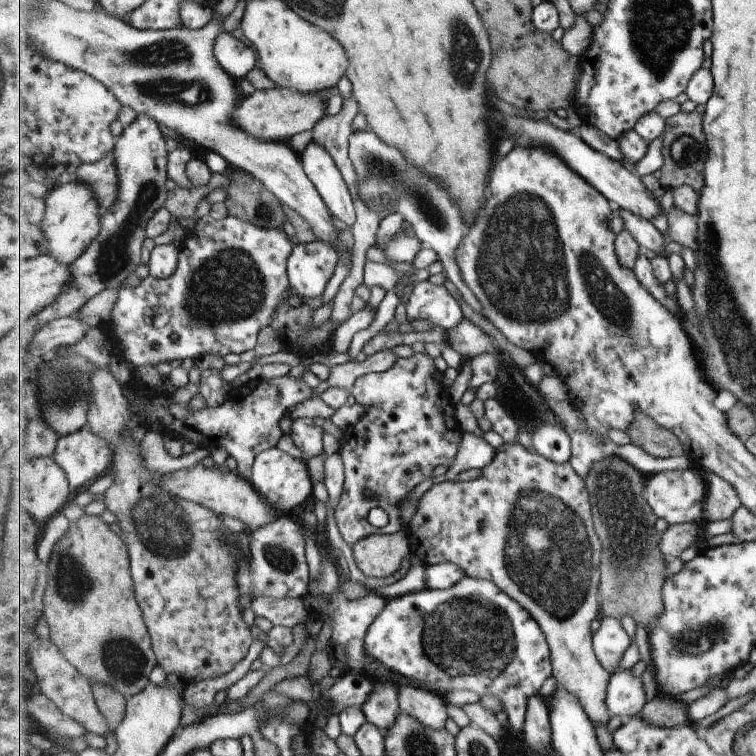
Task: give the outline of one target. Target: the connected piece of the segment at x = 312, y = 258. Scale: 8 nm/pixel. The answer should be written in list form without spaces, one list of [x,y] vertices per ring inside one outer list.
[[[298,243],[289,257],[291,291],[304,298],[319,298],[339,265],[340,254],[329,243]]]

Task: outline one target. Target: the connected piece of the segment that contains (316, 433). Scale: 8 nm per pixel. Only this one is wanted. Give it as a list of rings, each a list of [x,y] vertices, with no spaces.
[[[312,418],[292,421],[290,437],[305,461],[315,456],[325,458],[324,434],[323,429]]]

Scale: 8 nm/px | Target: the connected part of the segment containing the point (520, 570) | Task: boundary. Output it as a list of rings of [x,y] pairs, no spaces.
[[[507,444],[499,447],[495,460],[483,469],[483,476],[477,480],[470,481],[443,481],[432,486],[429,492],[419,501],[419,508],[417,514],[413,516],[411,524],[408,527],[409,546],[411,546],[411,555],[417,555],[417,558],[427,566],[437,566],[443,563],[453,563],[460,566],[467,574],[467,577],[477,579],[489,580],[496,583],[501,590],[505,591],[511,598],[517,600],[524,606],[540,623],[541,628],[547,635],[550,649],[552,650],[553,676],[555,676],[559,683],[567,690],[572,691],[581,699],[581,704],[588,711],[589,718],[592,718],[594,726],[601,726],[607,724],[611,718],[611,712],[608,708],[608,686],[609,681],[612,680],[612,674],[605,668],[604,663],[596,655],[596,649],[593,646],[593,620],[601,619],[601,605],[600,605],[600,580],[602,577],[602,560],[601,556],[604,553],[604,546],[602,545],[600,535],[597,534],[594,523],[594,514],[592,511],[592,498],[590,497],[588,486],[584,478],[577,474],[573,468],[572,462],[565,462],[565,464],[557,464],[542,454],[531,452],[527,450],[523,444]]]

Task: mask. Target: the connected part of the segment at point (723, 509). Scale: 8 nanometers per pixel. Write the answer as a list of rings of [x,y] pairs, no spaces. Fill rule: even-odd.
[[[703,470],[708,482],[706,521],[727,520],[743,507],[739,492],[731,482],[727,482],[713,471]]]

